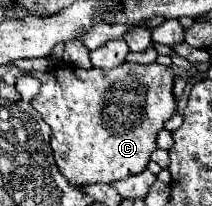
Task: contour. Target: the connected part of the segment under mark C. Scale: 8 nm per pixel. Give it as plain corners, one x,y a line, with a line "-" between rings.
61,64
35,78
41,82
41,92
31,100
31,106
51,126
51,148
59,172
71,186
87,186
95,182
111,184
127,176
139,174
147,168
149,156
157,150
157,132
163,122
177,110
173,96
173,68
161,64
119,64
115,68
91,68
81,70
71,64

